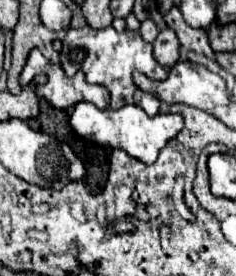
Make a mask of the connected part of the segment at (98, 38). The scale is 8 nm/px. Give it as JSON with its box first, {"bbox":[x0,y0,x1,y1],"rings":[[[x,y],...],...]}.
{"bbox":[61,26,159,108],"rings":[[[83,26],[77,30],[69,30],[67,36],[63,38],[63,48],[61,48],[61,66],[67,76],[73,76],[79,72],[79,68],[85,72],[85,78],[89,84],[101,84],[109,90],[111,94],[111,108],[121,108],[127,104],[135,104],[135,92],[137,86],[133,84],[131,74],[143,72],[149,78],[155,78],[155,68],[159,66],[153,58],[153,46],[143,42],[139,32],[123,30],[115,32],[111,26],[103,30],[95,30],[91,26]]]}

